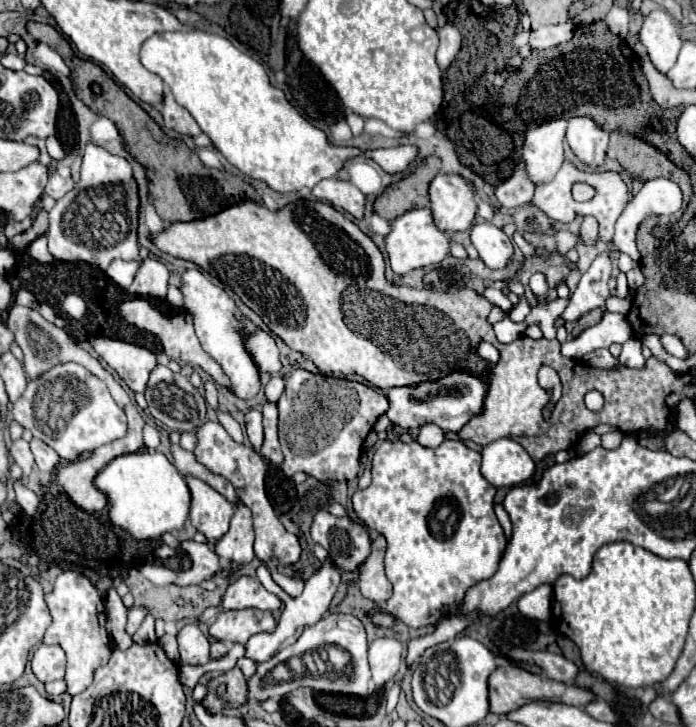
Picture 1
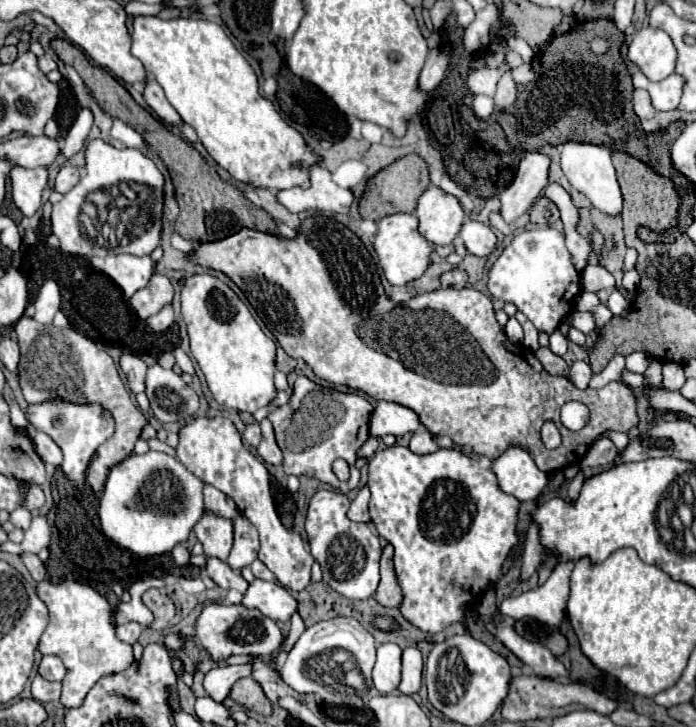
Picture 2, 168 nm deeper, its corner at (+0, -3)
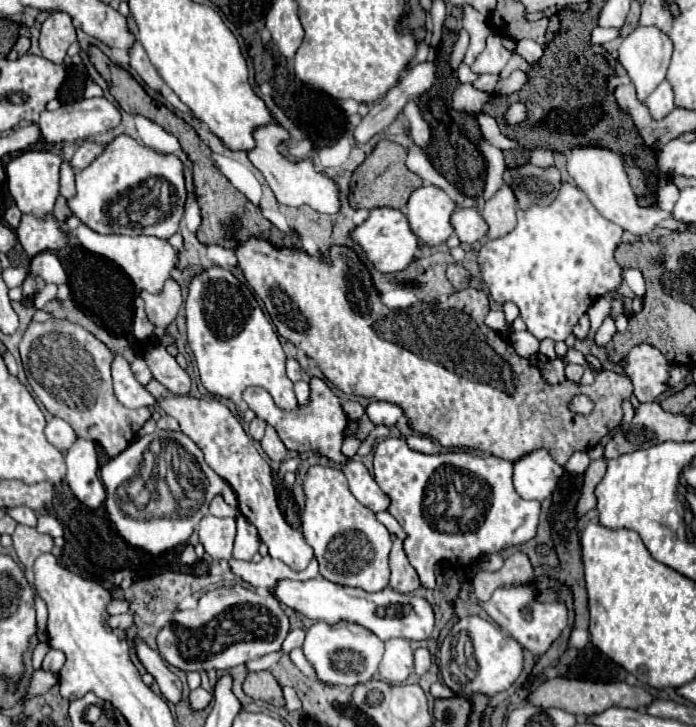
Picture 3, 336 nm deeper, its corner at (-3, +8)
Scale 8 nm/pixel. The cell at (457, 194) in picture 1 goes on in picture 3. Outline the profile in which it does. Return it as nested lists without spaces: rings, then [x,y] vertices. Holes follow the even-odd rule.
[[[420,186],[412,192],[408,200],[408,222],[412,232],[420,238],[420,245],[424,253],[432,256],[432,247],[436,244],[445,244],[446,240],[454,234],[454,228],[450,224],[450,216],[456,210],[456,202],[438,186]]]

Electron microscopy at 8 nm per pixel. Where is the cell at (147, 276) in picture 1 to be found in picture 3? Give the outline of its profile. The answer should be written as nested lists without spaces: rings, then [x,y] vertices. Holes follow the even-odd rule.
[[[168,278],[164,284],[164,290],[160,294],[150,294],[146,290],[140,292],[140,298],[146,302],[146,314],[148,318],[156,324],[154,334],[162,336],[168,328],[170,322],[174,322],[180,306],[182,306],[182,296],[180,296],[180,286],[176,280]]]

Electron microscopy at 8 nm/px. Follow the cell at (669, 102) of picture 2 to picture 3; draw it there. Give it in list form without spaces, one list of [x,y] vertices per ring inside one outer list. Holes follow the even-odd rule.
[[[668,80],[658,84],[658,88],[646,98],[646,106],[650,108],[654,118],[662,118],[674,110],[674,90]]]

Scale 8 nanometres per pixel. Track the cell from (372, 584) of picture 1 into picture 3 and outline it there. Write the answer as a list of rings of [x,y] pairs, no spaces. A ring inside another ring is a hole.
[[[394,540],[392,544],[392,552],[390,552],[390,588],[396,592],[414,592],[416,588],[420,588],[420,580],[418,574],[414,572],[414,568],[410,568],[406,554],[402,550],[402,540]]]

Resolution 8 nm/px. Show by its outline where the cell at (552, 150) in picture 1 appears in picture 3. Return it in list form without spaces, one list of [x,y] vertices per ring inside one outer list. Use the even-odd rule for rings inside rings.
[[[502,186],[492,200],[486,202],[482,216],[488,224],[488,238],[498,238],[504,236],[506,232],[514,230],[516,224],[516,208],[518,208],[518,200],[514,196],[514,190],[510,186]]]

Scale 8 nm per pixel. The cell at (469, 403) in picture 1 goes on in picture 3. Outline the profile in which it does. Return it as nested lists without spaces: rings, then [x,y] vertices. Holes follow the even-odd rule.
[[[372,400],[366,406],[366,414],[372,420],[372,424],[384,424],[384,426],[394,426],[402,416],[404,410],[398,404],[392,402],[380,402],[380,400]]]

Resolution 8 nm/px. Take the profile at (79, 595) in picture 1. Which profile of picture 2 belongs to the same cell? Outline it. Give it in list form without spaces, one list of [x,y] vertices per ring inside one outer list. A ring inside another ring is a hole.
[[[41,581],[37,583],[37,595],[49,609],[49,625],[43,631],[39,651],[43,655],[57,655],[65,663],[67,675],[63,679],[61,703],[67,709],[79,707],[83,705],[87,691],[91,691],[101,677],[125,671],[133,663],[133,649],[115,637],[111,619],[113,607],[93,587],[77,581],[63,581],[57,585]]]

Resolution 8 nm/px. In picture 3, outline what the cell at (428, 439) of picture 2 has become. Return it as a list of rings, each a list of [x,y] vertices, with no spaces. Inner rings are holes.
[[[412,434],[412,436],[406,438],[406,442],[408,442],[410,448],[414,448],[418,452],[424,452],[424,454],[438,452],[438,446],[434,444],[434,440],[428,438],[428,436],[422,436],[422,434]]]

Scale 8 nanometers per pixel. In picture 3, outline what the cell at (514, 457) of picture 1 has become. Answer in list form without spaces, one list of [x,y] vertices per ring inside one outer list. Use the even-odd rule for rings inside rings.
[[[534,450],[514,462],[514,488],[522,498],[544,500],[552,494],[562,476],[558,466],[546,450]]]

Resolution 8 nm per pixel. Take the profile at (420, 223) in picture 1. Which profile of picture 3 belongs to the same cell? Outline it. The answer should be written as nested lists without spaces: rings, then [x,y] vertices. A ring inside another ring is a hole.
[[[374,208],[364,224],[356,226],[352,232],[352,238],[364,248],[368,260],[380,270],[380,272],[400,272],[406,270],[412,260],[416,258],[416,250],[420,248],[418,236],[412,232],[408,218],[404,212],[394,208]]]

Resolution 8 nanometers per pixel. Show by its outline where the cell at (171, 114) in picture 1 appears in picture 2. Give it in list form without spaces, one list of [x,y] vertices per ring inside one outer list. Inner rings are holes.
[[[147,75],[147,81],[143,85],[143,97],[145,97],[145,103],[165,121],[165,123],[171,123],[171,125],[181,125],[181,117],[179,113],[169,105],[163,89],[159,87],[159,83],[155,81],[153,75]]]

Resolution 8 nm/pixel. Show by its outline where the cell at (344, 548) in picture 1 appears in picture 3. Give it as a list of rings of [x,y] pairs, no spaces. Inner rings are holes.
[[[312,466],[304,480],[306,508],[302,512],[302,532],[320,562],[320,574],[336,584],[378,592],[388,586],[390,532],[376,520],[374,512],[362,506],[348,490],[346,476],[338,468]]]

